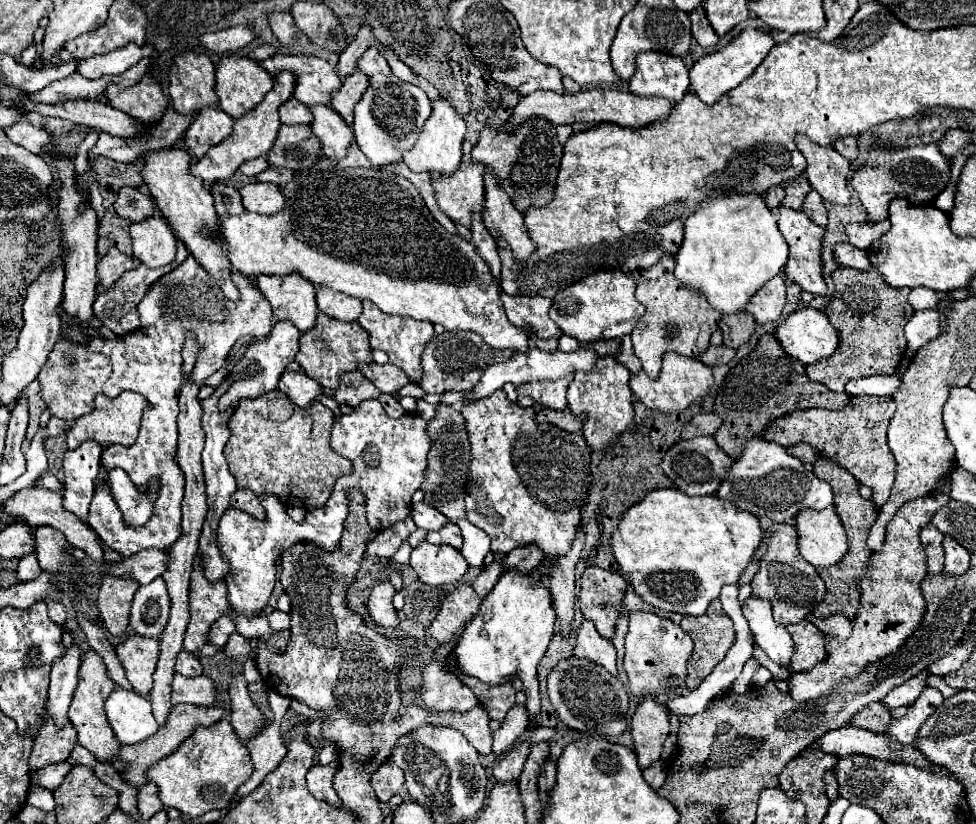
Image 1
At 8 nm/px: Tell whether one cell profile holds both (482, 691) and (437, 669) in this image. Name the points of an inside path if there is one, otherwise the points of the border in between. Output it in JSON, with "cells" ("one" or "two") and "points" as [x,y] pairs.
{"cells":"two","points":[[457,675],[462,684],[465,684],[474,692],[477,703]]}

